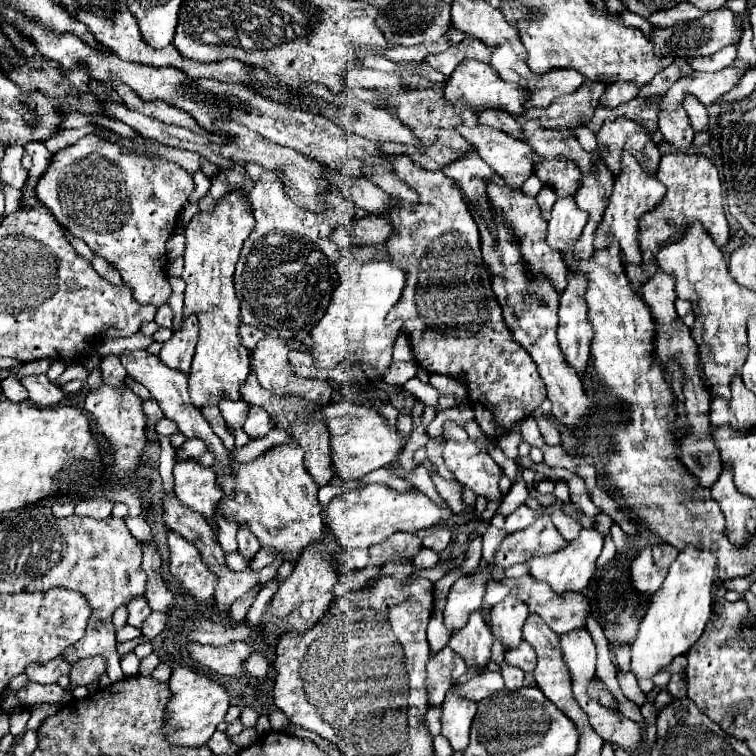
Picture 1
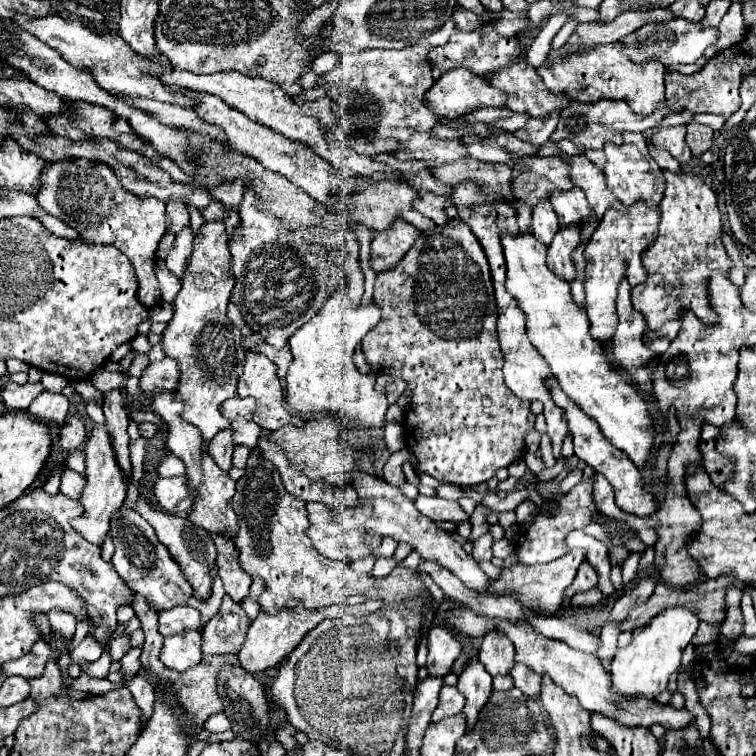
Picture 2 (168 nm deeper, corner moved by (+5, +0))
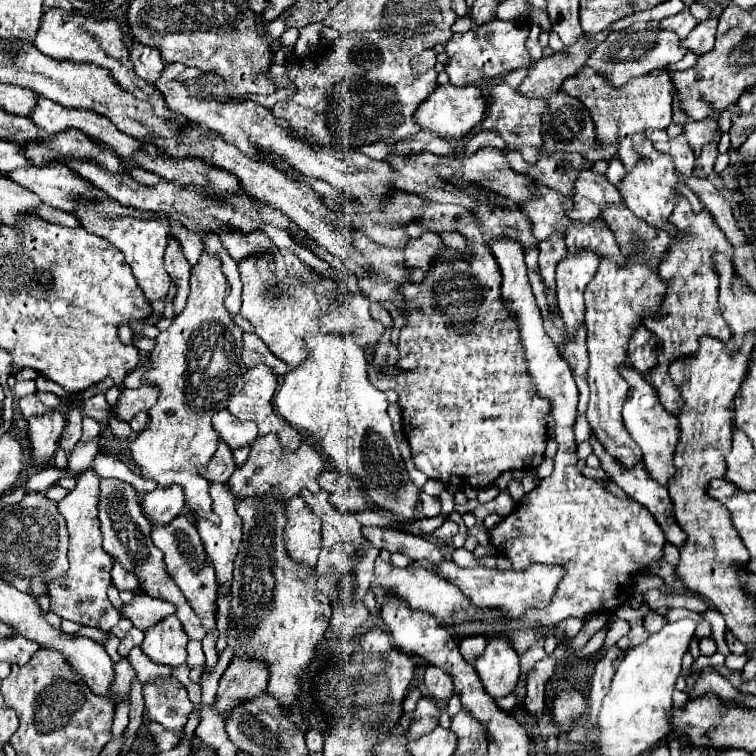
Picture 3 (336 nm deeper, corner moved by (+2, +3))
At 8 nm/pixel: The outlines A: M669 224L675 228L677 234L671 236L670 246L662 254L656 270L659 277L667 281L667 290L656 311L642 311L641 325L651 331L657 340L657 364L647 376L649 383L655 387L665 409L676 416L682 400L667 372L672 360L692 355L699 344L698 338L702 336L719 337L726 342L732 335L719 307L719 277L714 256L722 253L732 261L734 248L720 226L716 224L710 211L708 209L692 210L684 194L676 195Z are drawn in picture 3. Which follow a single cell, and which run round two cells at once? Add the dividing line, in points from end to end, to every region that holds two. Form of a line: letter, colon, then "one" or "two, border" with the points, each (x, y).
A: one

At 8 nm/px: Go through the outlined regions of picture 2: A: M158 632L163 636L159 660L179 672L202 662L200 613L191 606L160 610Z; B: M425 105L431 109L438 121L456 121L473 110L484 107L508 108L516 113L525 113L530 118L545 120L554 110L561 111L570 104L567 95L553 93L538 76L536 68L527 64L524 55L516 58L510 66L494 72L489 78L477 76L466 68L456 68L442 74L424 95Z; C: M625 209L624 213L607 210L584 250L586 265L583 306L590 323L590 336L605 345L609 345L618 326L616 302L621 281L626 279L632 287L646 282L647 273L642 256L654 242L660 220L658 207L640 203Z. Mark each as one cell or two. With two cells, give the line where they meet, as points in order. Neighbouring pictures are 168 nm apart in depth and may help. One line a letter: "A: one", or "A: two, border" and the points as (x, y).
A: two, border (200, 630), (184, 630), (163, 637)
B: two, border (489, 78), (489, 82), (505, 94), (504, 106)
C: one

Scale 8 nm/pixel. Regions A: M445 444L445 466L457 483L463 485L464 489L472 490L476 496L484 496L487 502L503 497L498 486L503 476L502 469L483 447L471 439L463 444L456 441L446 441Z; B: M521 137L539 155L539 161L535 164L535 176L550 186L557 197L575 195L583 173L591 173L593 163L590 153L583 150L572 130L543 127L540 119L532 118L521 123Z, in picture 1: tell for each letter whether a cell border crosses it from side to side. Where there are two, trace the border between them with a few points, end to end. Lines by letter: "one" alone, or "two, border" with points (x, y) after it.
A: one
B: two, border (539, 157), (564, 157), (571, 159), (583, 172)

